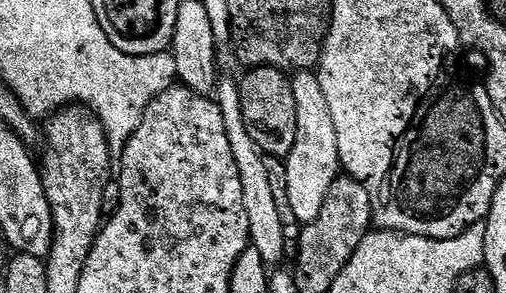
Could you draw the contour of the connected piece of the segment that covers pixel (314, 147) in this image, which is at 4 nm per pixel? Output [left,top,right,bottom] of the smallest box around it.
[286,72,342,224]

